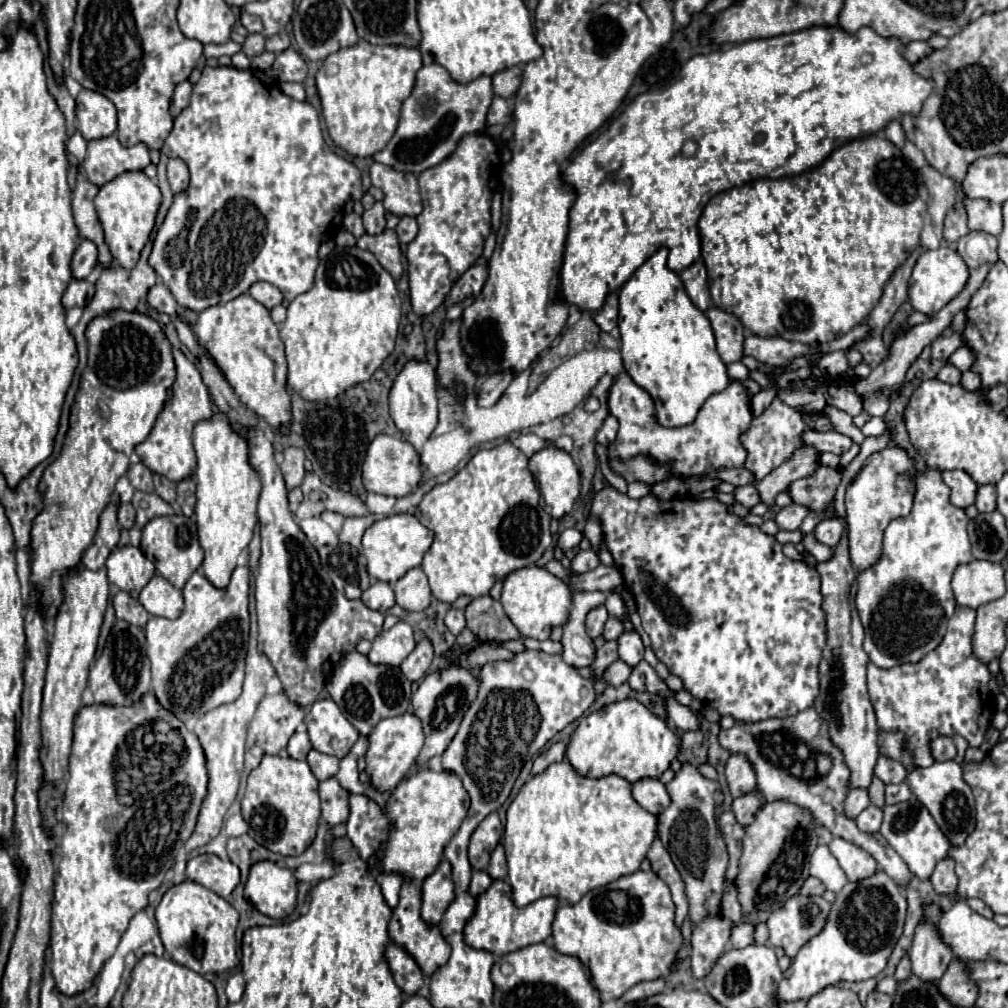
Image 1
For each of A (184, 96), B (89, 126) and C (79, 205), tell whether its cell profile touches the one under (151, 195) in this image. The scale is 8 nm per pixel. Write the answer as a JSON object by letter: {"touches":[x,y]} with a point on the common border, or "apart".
{"A":"apart","B":"apart","C":{"touches":[100,224]}}

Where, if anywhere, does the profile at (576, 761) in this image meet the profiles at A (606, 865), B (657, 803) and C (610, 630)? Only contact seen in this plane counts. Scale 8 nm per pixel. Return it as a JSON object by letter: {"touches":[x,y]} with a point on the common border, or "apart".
{"A":{"touches":[595,778]},"B":{"touches":[644,778]},"C":"apart"}

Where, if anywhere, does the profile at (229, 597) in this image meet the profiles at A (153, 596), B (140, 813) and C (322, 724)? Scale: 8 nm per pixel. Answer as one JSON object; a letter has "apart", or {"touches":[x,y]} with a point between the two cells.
{"A":{"touches":[168,618]},"B":{"touches":[164,708]},"C":"apart"}

